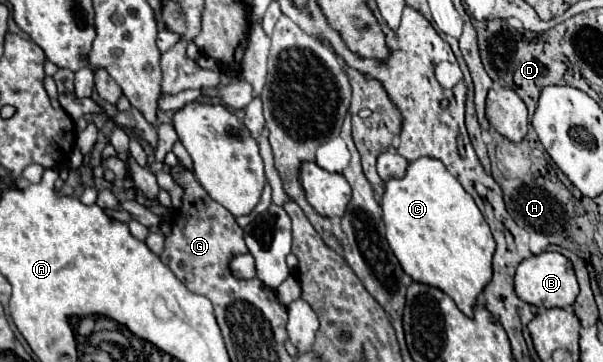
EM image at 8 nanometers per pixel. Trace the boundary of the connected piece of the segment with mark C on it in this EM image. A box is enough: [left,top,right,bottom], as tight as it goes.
[381,157,495,317]

